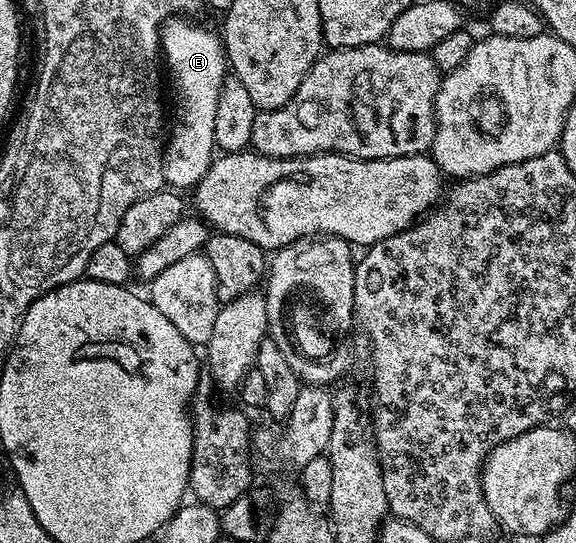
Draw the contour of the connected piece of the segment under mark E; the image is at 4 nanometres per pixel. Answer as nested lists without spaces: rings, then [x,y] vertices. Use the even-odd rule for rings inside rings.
[[[174,16],[169,19],[168,22],[164,23],[161,27],[161,53],[163,55],[164,65],[173,73],[173,82],[177,85],[177,107],[172,107],[171,114],[177,117],[177,123],[172,123],[171,129],[167,134],[167,141],[165,144],[165,167],[163,168],[163,176],[165,177],[165,186],[172,188],[178,192],[188,191],[190,188],[195,188],[199,180],[203,180],[203,176],[207,172],[209,165],[213,163],[215,157],[215,108],[219,108],[219,92],[223,88],[227,77],[227,59],[225,57],[225,46],[221,42],[220,33],[216,29],[208,30],[205,26],[200,26],[199,23],[193,22],[197,20],[190,20],[185,16]]]

